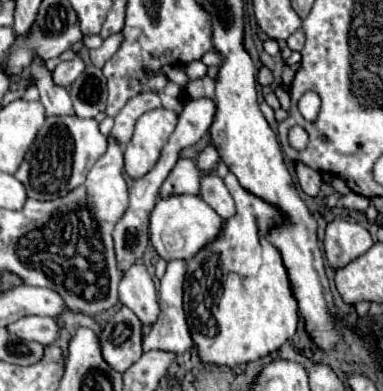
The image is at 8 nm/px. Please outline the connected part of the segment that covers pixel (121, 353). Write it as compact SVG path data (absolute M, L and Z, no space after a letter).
M122 305L100 333L104 359L116 369L126 371L142 355L142 321L138 315Z

